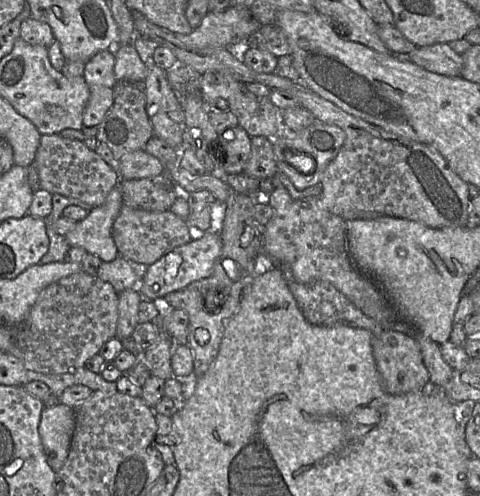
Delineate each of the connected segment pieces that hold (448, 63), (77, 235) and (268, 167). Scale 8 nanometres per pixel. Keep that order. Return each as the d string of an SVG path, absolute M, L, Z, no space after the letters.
M448 43L416 47L403 57L429 72L448 77L460 77L463 68L462 55L456 53Z
M118 183L102 205L89 211L88 215L64 236L69 246L82 247L103 262L116 259L119 252L112 237L112 228L122 206L123 198Z
M251 137L251 152L244 173L260 181L273 177L277 172L271 139Z

